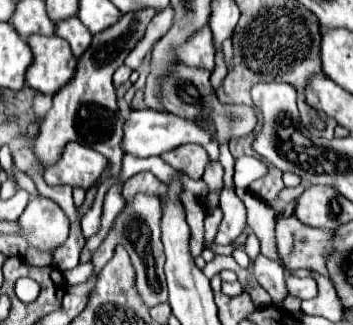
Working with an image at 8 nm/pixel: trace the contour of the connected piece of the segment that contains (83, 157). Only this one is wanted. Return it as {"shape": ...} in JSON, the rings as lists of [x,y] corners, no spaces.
{"shape":[[[70,142],[60,160],[44,170],[44,180],[50,186],[68,184],[72,188],[90,190],[98,184],[106,166],[108,160],[102,154],[78,142]]]}

